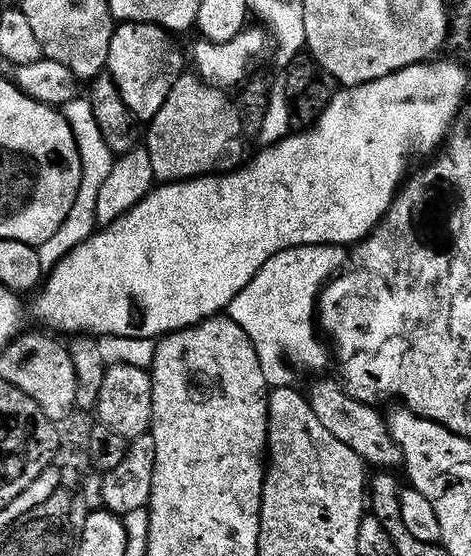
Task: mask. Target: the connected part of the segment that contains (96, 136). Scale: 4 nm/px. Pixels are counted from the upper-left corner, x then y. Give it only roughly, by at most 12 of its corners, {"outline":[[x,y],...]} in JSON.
{"outline":[[87,99],[63,106],[83,179],[75,207],[36,246],[52,271],[97,232],[95,206],[115,155]]}

